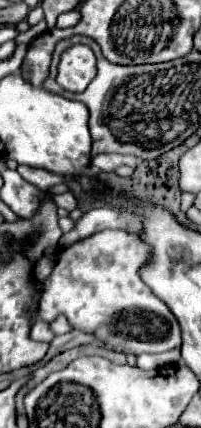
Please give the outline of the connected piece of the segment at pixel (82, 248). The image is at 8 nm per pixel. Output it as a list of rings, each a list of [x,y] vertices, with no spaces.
[[[105,229],[99,231],[87,239],[81,239],[67,249],[59,253],[57,265],[49,279],[43,281],[41,301],[39,301],[39,317],[47,323],[55,321],[59,315],[65,315],[67,321],[81,331],[95,333],[99,341],[105,343],[105,347],[123,351],[123,353],[165,353],[171,349],[181,347],[181,329],[175,319],[175,315],[169,311],[169,307],[141,281],[139,271],[145,267],[151,259],[151,247],[149,243],[137,239],[135,235],[129,235],[125,231],[113,231]]]

